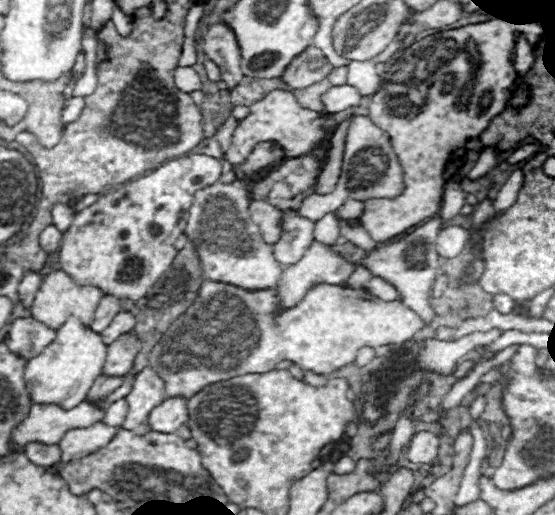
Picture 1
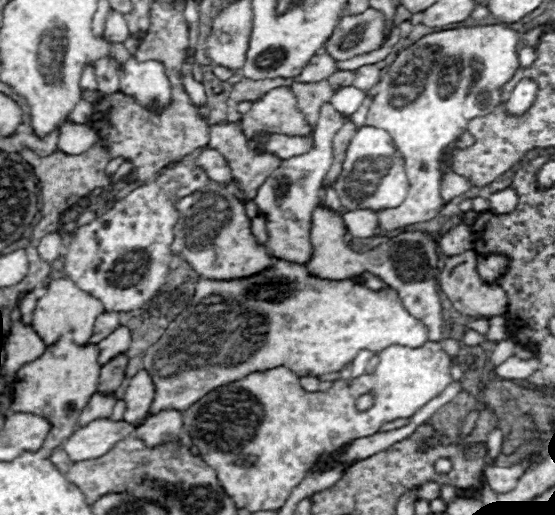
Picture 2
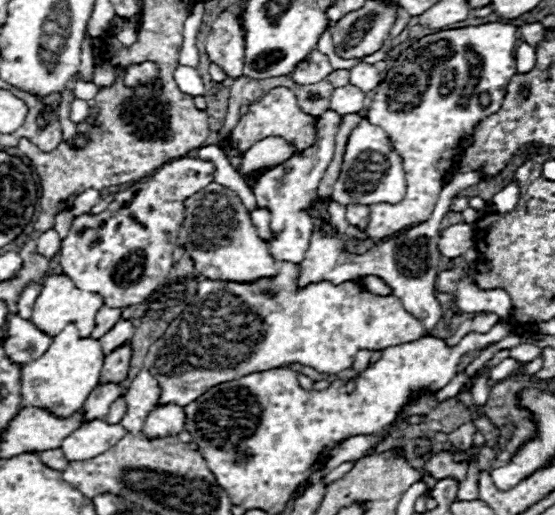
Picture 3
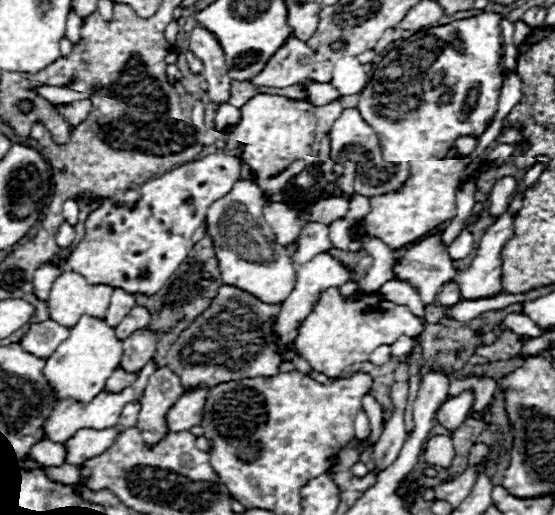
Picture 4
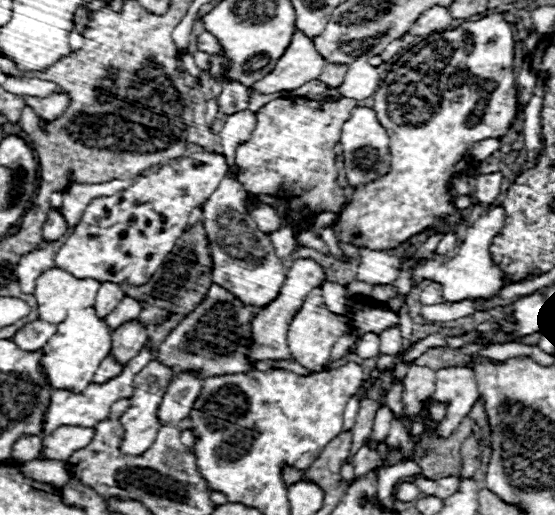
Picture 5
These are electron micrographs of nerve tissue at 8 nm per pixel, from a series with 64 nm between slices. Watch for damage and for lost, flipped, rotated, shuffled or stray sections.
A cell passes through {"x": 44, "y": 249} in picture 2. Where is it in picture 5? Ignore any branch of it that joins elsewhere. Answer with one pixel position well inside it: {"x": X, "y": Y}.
{"x": 55, "y": 229}

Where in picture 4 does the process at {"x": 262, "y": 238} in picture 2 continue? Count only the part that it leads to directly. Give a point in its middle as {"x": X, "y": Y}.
{"x": 287, "y": 224}

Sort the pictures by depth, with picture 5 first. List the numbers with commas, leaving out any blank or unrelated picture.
5, 4, 1, 3, 2

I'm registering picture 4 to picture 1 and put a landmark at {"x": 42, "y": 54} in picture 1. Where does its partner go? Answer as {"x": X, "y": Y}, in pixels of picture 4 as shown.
{"x": 29, "y": 51}

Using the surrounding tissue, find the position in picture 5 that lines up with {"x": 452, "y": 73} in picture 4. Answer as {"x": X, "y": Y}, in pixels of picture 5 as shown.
{"x": 465, "y": 76}

